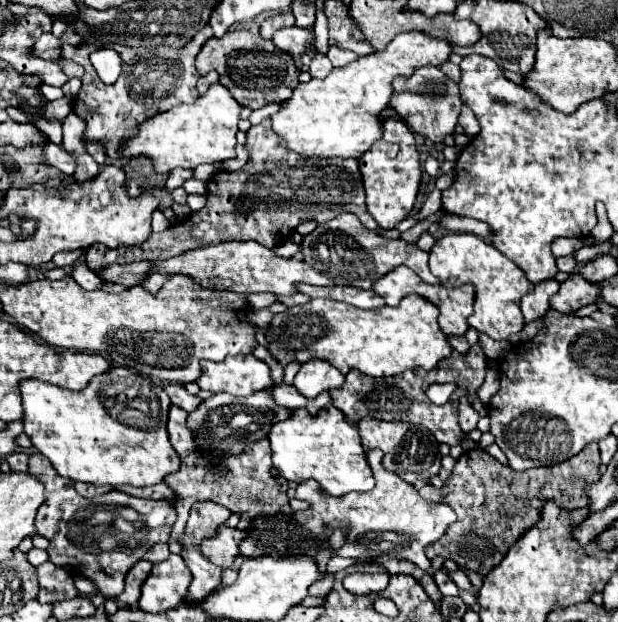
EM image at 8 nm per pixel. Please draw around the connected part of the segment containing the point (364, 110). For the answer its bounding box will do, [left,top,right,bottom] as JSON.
[272,32,452,158]

